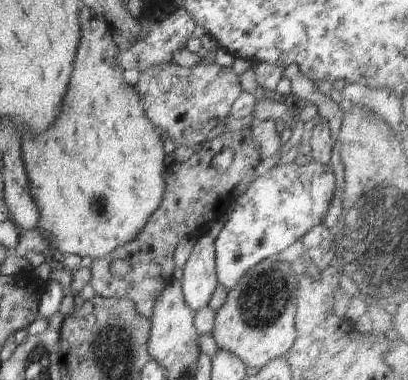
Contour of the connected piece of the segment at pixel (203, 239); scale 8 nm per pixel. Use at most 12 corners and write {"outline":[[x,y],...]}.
{"outline":[[203,231],[180,280],[192,312],[217,289],[216,239]]}

